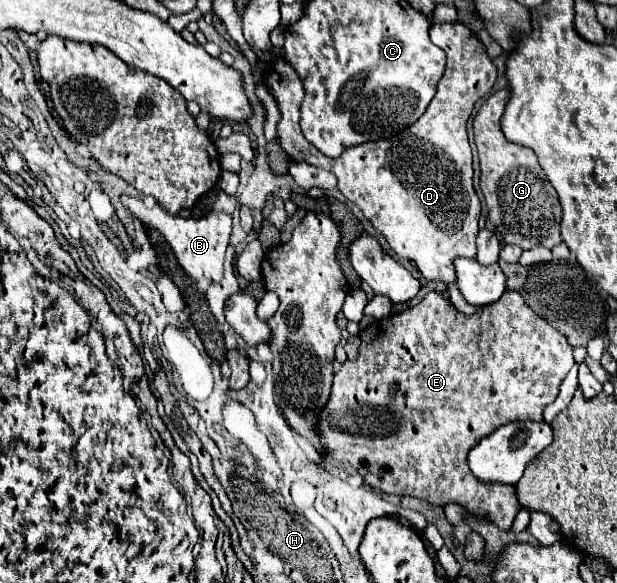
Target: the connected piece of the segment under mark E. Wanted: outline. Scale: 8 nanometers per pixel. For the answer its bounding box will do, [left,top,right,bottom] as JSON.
[319,292,575,530]

